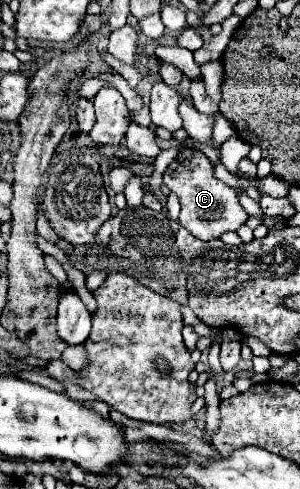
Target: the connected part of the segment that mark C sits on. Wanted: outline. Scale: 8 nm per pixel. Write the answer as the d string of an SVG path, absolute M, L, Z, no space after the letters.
M197 150L181 152L167 166L163 174L163 182L181 202L181 214L177 218L179 224L187 228L197 240L209 242L209 240L219 238L223 232L239 230L249 218L247 212L239 204L239 194L231 186L215 178L213 164L203 152L197 152Z

